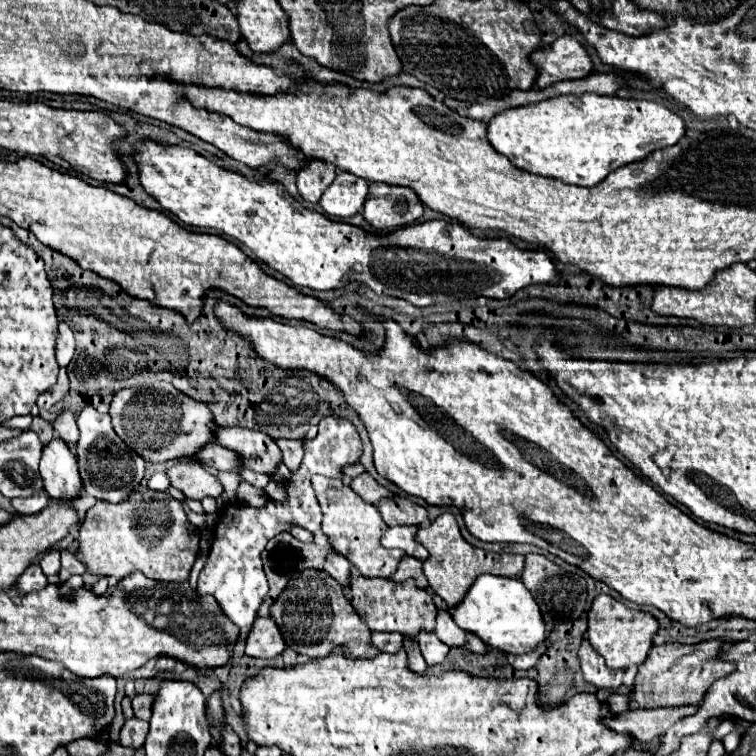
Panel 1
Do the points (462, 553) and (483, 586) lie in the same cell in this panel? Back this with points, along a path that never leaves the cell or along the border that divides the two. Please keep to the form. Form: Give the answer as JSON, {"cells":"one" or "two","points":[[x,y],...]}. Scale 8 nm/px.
{"cells":"two","points":[[448,608],[454,608],[459,604],[465,597],[467,590],[473,585],[477,576],[490,574],[520,579]]}

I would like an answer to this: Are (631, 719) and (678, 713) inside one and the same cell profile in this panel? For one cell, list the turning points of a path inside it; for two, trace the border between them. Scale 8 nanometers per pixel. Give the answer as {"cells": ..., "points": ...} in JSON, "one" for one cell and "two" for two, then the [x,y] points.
{"cells":"one","points":[[654,714]]}

